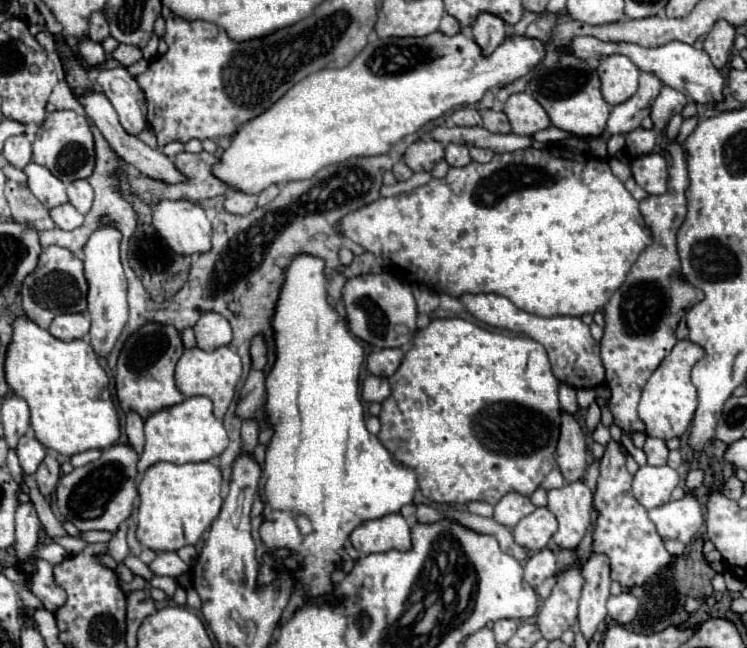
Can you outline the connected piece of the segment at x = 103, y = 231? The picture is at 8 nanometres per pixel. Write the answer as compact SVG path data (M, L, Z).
M107 225L97 229L85 245L83 263L85 263L85 277L89 283L89 293L87 293L87 311L91 319L89 337L99 357L107 357L111 353L115 341L119 339L127 323L127 279L119 261L119 241L121 233L115 227Z

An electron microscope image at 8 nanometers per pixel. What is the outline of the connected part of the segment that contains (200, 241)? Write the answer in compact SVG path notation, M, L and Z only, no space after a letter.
M161 201L153 209L153 225L177 255L205 253L211 247L211 221L191 201Z

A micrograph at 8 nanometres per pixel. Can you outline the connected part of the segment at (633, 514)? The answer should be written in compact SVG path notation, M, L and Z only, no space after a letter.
M611 441L605 447L605 455L601 459L601 473L595 493L599 519L593 535L593 551L609 555L611 579L619 581L623 591L629 591L633 585L643 585L651 575L655 575L671 561L671 555L667 553L655 523L647 517L647 509L633 497L631 481L633 475L625 467L625 455L621 453L621 447Z

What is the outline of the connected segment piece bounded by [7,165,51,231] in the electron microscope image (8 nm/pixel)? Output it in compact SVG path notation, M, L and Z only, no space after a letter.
M7 165L7 201L13 221L33 225L37 231L49 229L45 227L51 225L49 209L45 209L45 205L29 191L27 175L13 165Z

